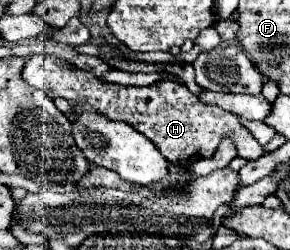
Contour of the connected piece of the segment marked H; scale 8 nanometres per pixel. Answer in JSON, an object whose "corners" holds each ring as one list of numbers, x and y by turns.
{"corners":[[34,55,26,59,22,67,22,79,32,87,42,89,50,97,64,97,72,105,84,103,112,121,128,123,148,137,172,163,190,165,198,159,210,157,222,139,230,139,236,145,238,155,246,161,256,161,266,153,234,113,228,113,216,105,202,105,200,99,178,81,156,81,146,87,106,83,92,73,52,55]]}

